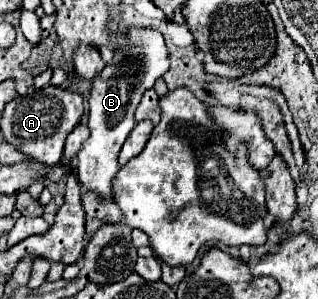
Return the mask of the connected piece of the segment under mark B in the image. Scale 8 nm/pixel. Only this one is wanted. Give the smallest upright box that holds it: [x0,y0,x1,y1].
[76,27,170,201]

